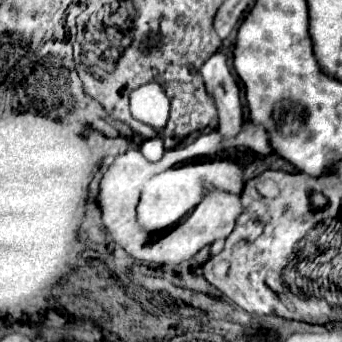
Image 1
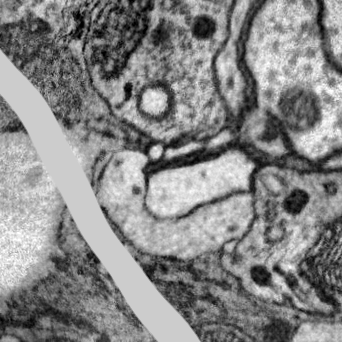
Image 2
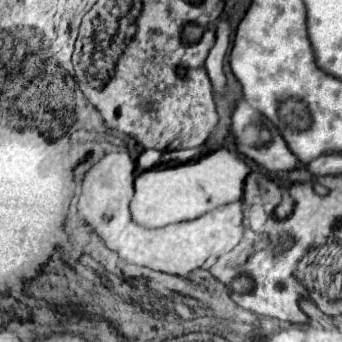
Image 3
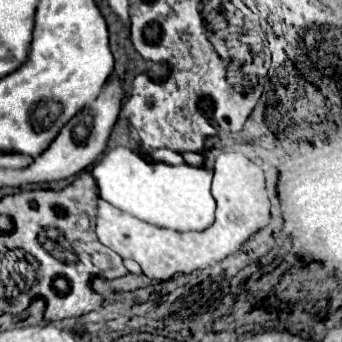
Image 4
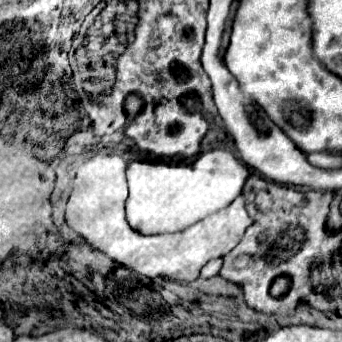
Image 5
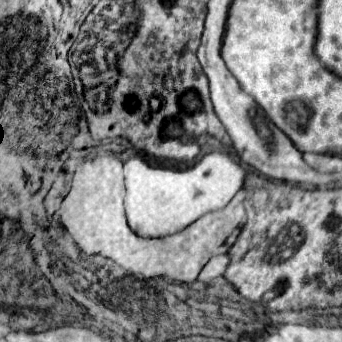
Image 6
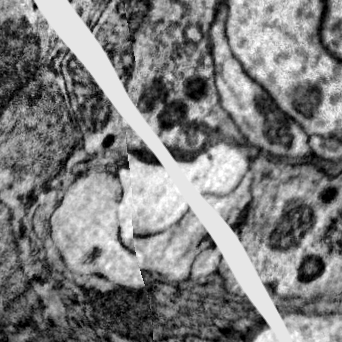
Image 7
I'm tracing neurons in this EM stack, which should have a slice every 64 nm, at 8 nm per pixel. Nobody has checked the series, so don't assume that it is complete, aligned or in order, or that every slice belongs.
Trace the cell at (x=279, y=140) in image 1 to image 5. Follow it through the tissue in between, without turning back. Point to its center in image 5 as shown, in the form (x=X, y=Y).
(x=270, y=52)

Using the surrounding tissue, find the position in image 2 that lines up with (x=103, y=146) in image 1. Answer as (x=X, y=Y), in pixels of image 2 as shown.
(x=110, y=142)

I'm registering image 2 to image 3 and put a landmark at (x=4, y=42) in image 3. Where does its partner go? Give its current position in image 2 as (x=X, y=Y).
(x=15, y=35)

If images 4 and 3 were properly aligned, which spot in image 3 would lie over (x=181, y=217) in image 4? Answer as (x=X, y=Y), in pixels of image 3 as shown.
(x=160, y=217)

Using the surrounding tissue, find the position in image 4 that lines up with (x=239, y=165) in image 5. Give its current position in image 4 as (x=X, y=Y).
(x=102, y=165)

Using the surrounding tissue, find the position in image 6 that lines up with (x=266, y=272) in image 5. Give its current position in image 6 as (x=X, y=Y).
(x=266, y=272)

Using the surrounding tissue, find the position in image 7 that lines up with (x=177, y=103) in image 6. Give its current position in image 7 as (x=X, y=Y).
(x=183, y=89)

